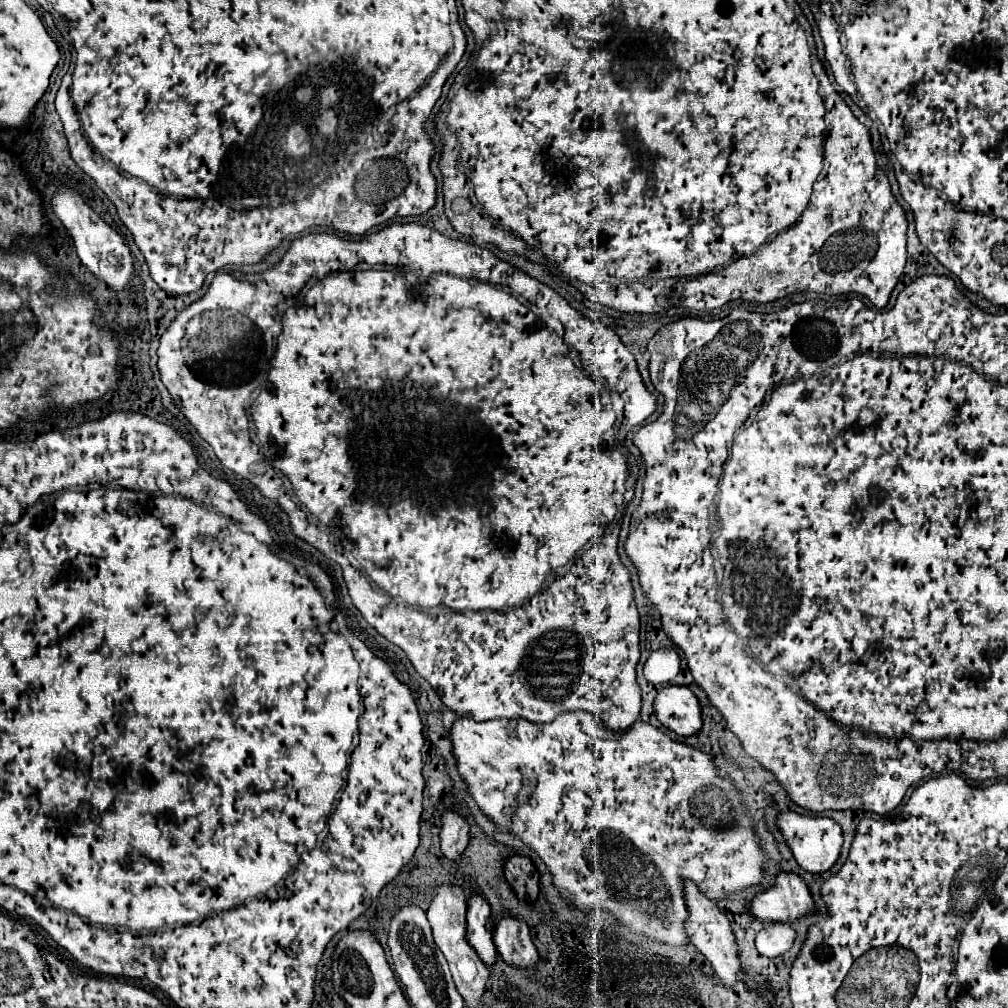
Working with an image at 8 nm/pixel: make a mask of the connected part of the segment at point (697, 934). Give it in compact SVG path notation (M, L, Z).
M684 880L684 900L686 900L686 908L688 908L688 918L684 922L684 928L686 928L690 944L712 964L714 974L720 976L720 980L726 986L734 986L736 972L740 968L738 968L738 954L736 954L736 944L734 944L734 932L730 928L728 918L690 880Z

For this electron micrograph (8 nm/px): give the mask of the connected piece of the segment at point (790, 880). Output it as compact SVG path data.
M780 872L768 890L750 900L748 908L748 914L756 920L786 922L808 914L812 910L812 896L800 876Z

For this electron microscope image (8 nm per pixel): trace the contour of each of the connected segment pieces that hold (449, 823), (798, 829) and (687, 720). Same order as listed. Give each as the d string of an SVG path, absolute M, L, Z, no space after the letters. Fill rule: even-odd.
M452 808L444 810L440 842L442 842L442 854L446 858L456 860L462 854L462 850L468 846L468 834L470 834L470 824L466 822L464 814Z
M780 812L776 816L776 828L780 830L784 842L788 844L796 862L808 872L826 872L838 860L842 850L842 828L830 820L820 816L802 816L796 812Z
M668 686L654 698L654 714L662 726L678 736L692 736L702 728L698 698L686 686Z

